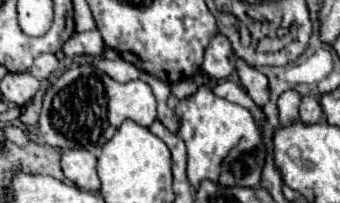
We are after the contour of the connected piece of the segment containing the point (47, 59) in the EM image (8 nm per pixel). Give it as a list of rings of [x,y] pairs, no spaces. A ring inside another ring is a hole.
[[[44,53],[34,61],[34,65],[30,67],[30,73],[36,79],[46,79],[56,67],[58,67],[58,59],[52,53]]]

